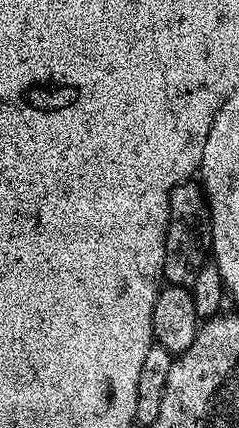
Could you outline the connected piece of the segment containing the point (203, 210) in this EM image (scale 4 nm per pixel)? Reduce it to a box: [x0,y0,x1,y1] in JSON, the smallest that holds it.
[164,180,211,287]

